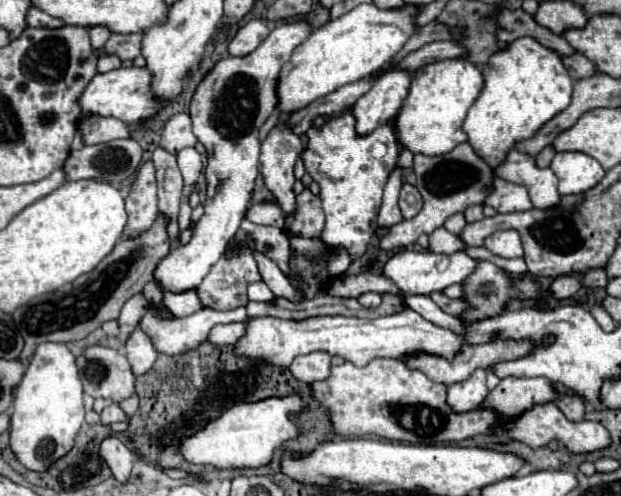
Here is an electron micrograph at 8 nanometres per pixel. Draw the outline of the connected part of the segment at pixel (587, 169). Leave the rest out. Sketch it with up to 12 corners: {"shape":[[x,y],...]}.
{"shape":[[557,152],[559,194],[583,194],[605,176],[583,152]]}

